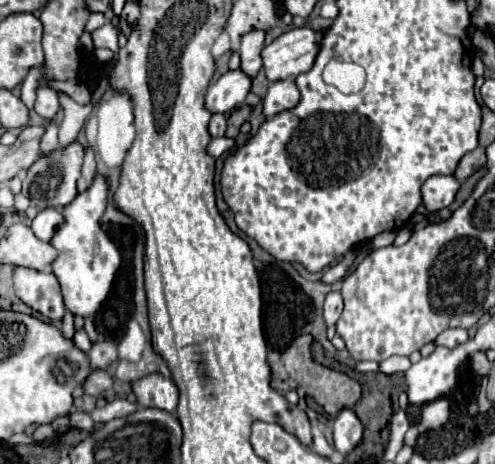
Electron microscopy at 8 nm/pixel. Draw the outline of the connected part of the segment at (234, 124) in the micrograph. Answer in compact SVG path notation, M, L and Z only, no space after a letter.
M244 104L244 106L238 106L236 110L232 110L230 118L228 118L228 130L226 130L226 136L230 138L236 138L238 132L240 132L240 126L250 120L250 114L252 114L252 106Z

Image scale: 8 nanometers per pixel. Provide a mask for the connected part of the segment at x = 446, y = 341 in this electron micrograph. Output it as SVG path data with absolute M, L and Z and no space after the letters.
M448 328L444 330L434 342L438 346L446 346L446 348L454 348L458 344L464 344L468 340L468 332L464 328Z

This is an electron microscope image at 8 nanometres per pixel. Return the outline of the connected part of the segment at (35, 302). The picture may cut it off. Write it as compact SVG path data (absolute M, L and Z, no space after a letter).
M14 268L14 290L16 296L36 308L40 314L62 320L64 302L60 294L60 284L52 272L38 272L32 268Z

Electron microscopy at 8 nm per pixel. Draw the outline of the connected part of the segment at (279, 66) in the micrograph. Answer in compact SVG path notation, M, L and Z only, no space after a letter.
M302 26L280 34L270 46L264 46L262 60L268 80L294 80L298 74L308 72L320 52L322 36L324 30Z

